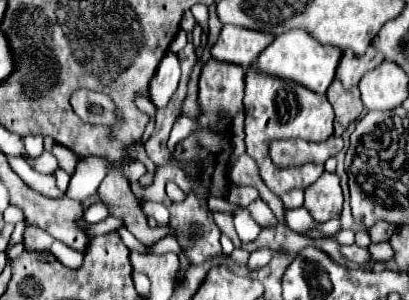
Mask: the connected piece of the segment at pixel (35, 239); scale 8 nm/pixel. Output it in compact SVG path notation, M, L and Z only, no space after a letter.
M26 225L22 243L30 251L48 251L50 245L52 245L52 237L46 231L42 231L40 227L36 227L36 225Z

